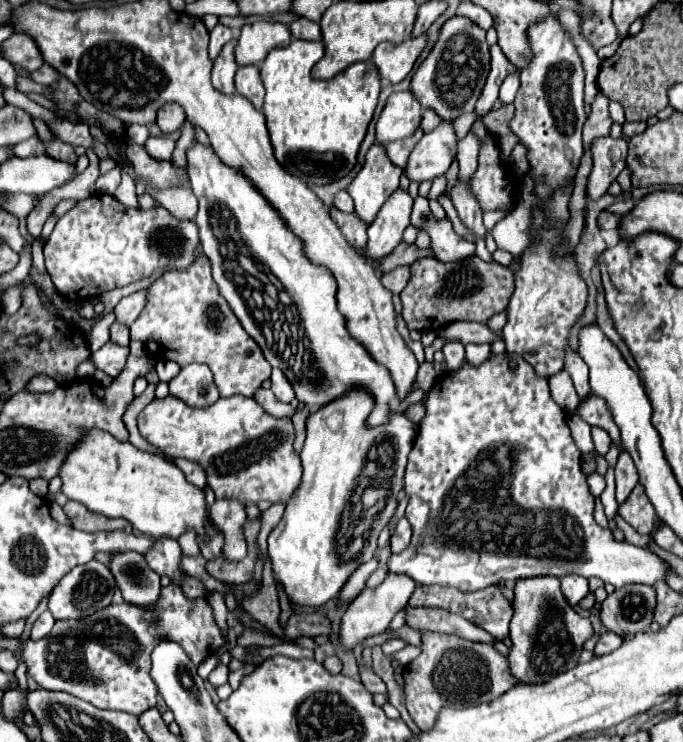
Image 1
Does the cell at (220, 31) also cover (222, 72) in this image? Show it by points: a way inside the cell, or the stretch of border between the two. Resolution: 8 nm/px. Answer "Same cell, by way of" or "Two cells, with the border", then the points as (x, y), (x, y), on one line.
Two cells, with the border (213, 61), (223, 51), (223, 47), (235, 38)

